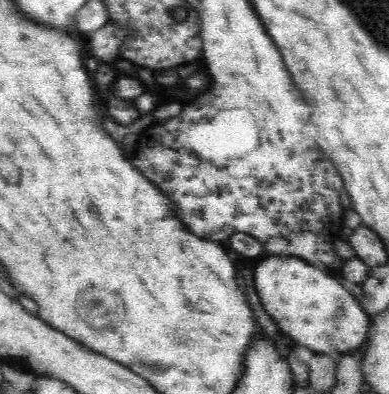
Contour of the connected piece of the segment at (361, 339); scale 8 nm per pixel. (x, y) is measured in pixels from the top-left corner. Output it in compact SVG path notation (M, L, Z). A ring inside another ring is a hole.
M297 255L283 258L261 256L255 268L255 288L263 310L292 344L303 345L315 354L344 355L367 344L372 322L361 309L358 297L349 293L329 270L319 270Z

